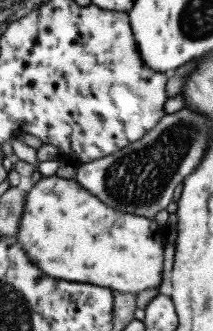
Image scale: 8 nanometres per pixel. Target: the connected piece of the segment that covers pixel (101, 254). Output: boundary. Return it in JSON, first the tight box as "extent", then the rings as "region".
{"extent":[16,175,167,295],"region":[[[56,175],[43,176],[41,180],[39,180],[39,182],[37,182],[37,184],[26,193],[24,212],[21,216],[19,231],[16,237],[22,245],[22,248],[25,249],[27,257],[31,257],[31,261],[33,261],[35,265],[39,265],[39,269],[43,269],[49,278],[83,284],[87,283],[111,289],[113,293],[121,292],[135,295],[147,289],[159,290],[161,280],[163,280],[164,244],[167,243],[167,228],[165,226],[160,226],[154,218],[138,216],[115,208],[111,209],[110,205],[105,205],[105,203],[99,201],[98,197],[93,197],[87,188],[80,185],[80,183],[74,179],[61,178]]]}

